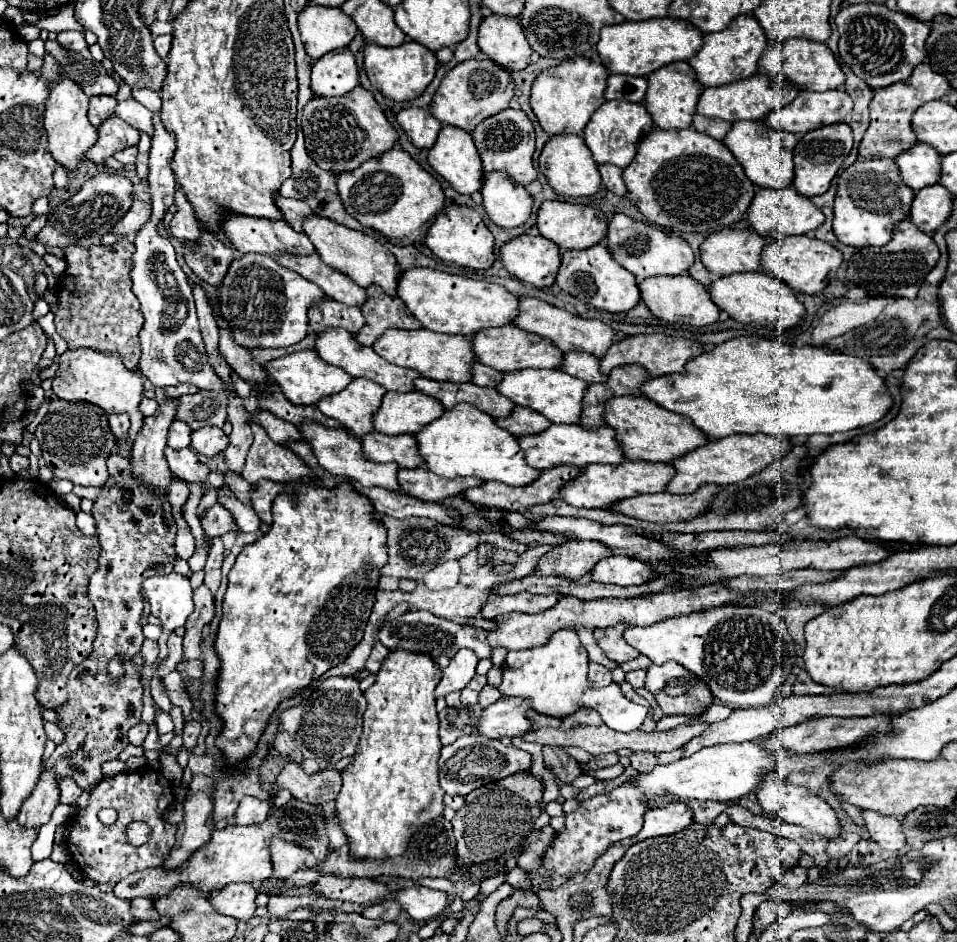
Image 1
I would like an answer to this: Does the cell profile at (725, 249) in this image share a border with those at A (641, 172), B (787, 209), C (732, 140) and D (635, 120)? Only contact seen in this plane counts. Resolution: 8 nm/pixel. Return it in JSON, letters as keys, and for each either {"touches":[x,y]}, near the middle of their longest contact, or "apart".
{"A":{"touches":[718,230]},"B":{"touches":[758,233]},"C":"apart","D":"apart"}

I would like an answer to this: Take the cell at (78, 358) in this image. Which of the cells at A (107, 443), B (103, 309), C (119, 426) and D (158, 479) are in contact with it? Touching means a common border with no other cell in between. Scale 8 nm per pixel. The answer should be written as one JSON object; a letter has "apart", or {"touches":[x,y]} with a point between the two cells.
{"A":{"touches":[83,401]},"B":{"touches":[106,352]},"C":{"touches":[129,426]},"D":{"touches":[134,437]}}

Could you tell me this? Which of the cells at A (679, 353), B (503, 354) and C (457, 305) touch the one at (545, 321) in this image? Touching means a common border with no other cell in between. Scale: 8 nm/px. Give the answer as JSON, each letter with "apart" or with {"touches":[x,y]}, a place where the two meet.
{"A":{"touches":[611,345]},"B":{"touches":[539,335]},"C":{"touches":[519,310]}}

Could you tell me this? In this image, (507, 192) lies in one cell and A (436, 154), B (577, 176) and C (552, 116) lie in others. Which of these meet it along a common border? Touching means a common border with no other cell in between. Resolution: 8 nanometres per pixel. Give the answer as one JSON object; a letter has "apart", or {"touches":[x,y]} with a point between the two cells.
{"A":{"touches":[482,181]},"B":"apart","C":"apart"}

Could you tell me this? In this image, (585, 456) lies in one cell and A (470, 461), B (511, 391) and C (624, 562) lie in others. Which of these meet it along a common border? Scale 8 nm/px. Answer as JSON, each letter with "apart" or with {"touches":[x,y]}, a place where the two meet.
{"A":{"touches":[525,457]},"B":{"touches":[564,423]},"C":"apart"}

